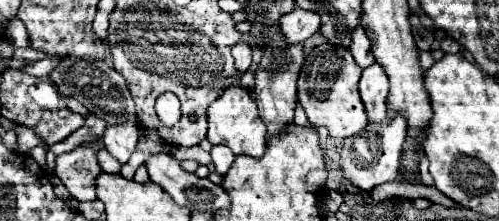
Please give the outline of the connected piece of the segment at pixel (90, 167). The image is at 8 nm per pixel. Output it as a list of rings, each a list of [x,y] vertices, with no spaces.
[[[80,145],[70,153],[58,155],[54,173],[76,201],[96,201],[96,177],[102,173],[96,153]]]

